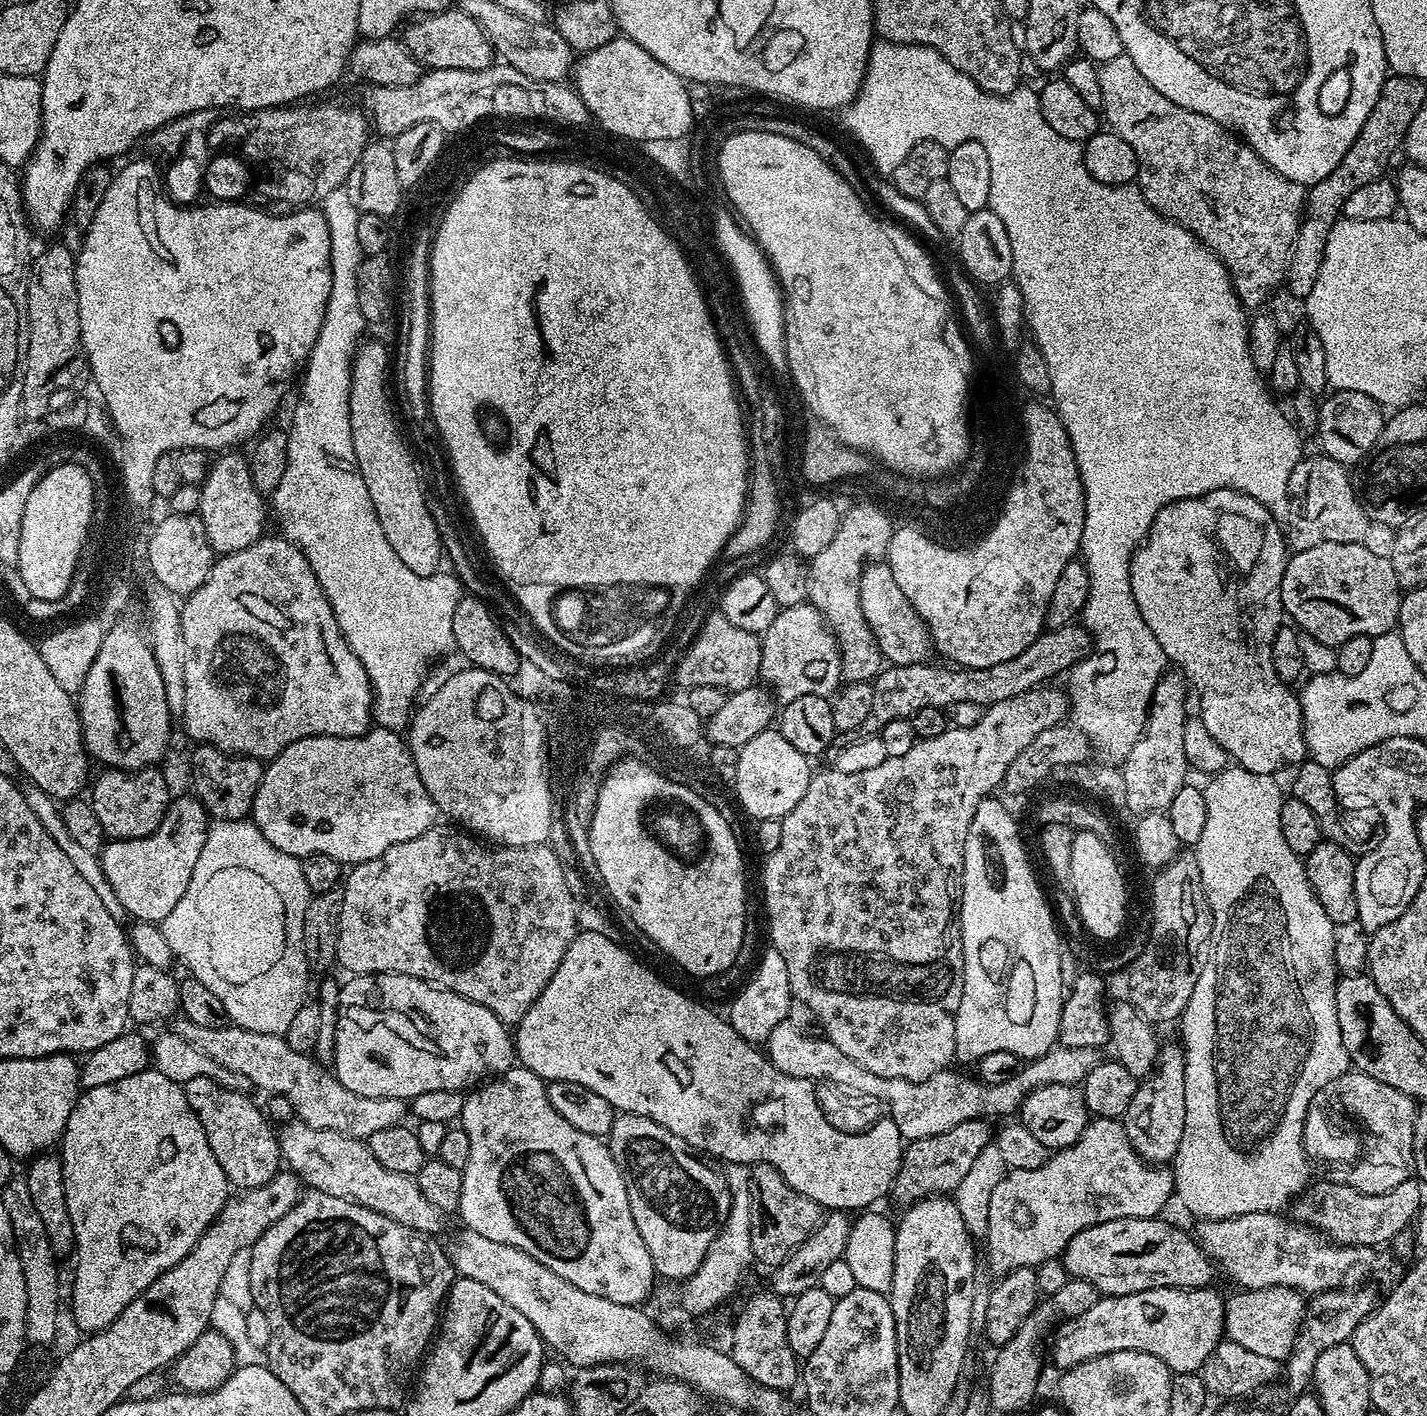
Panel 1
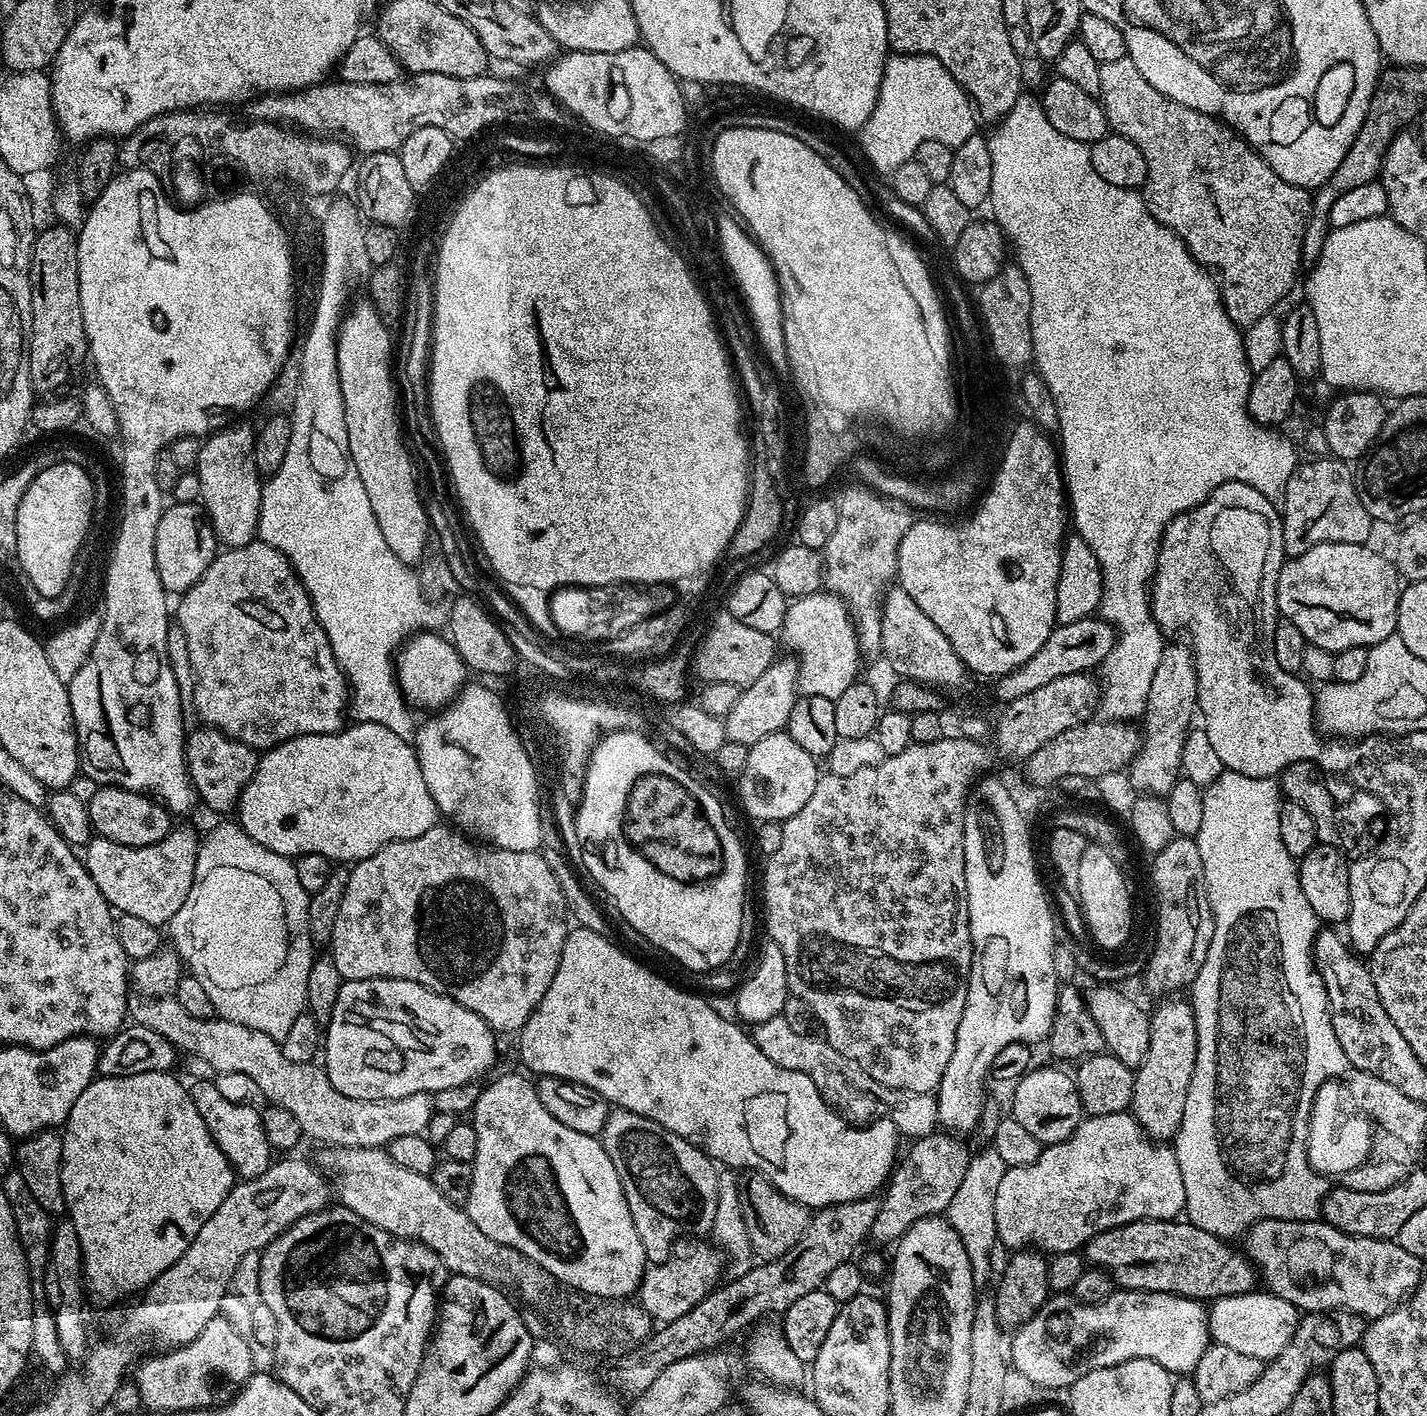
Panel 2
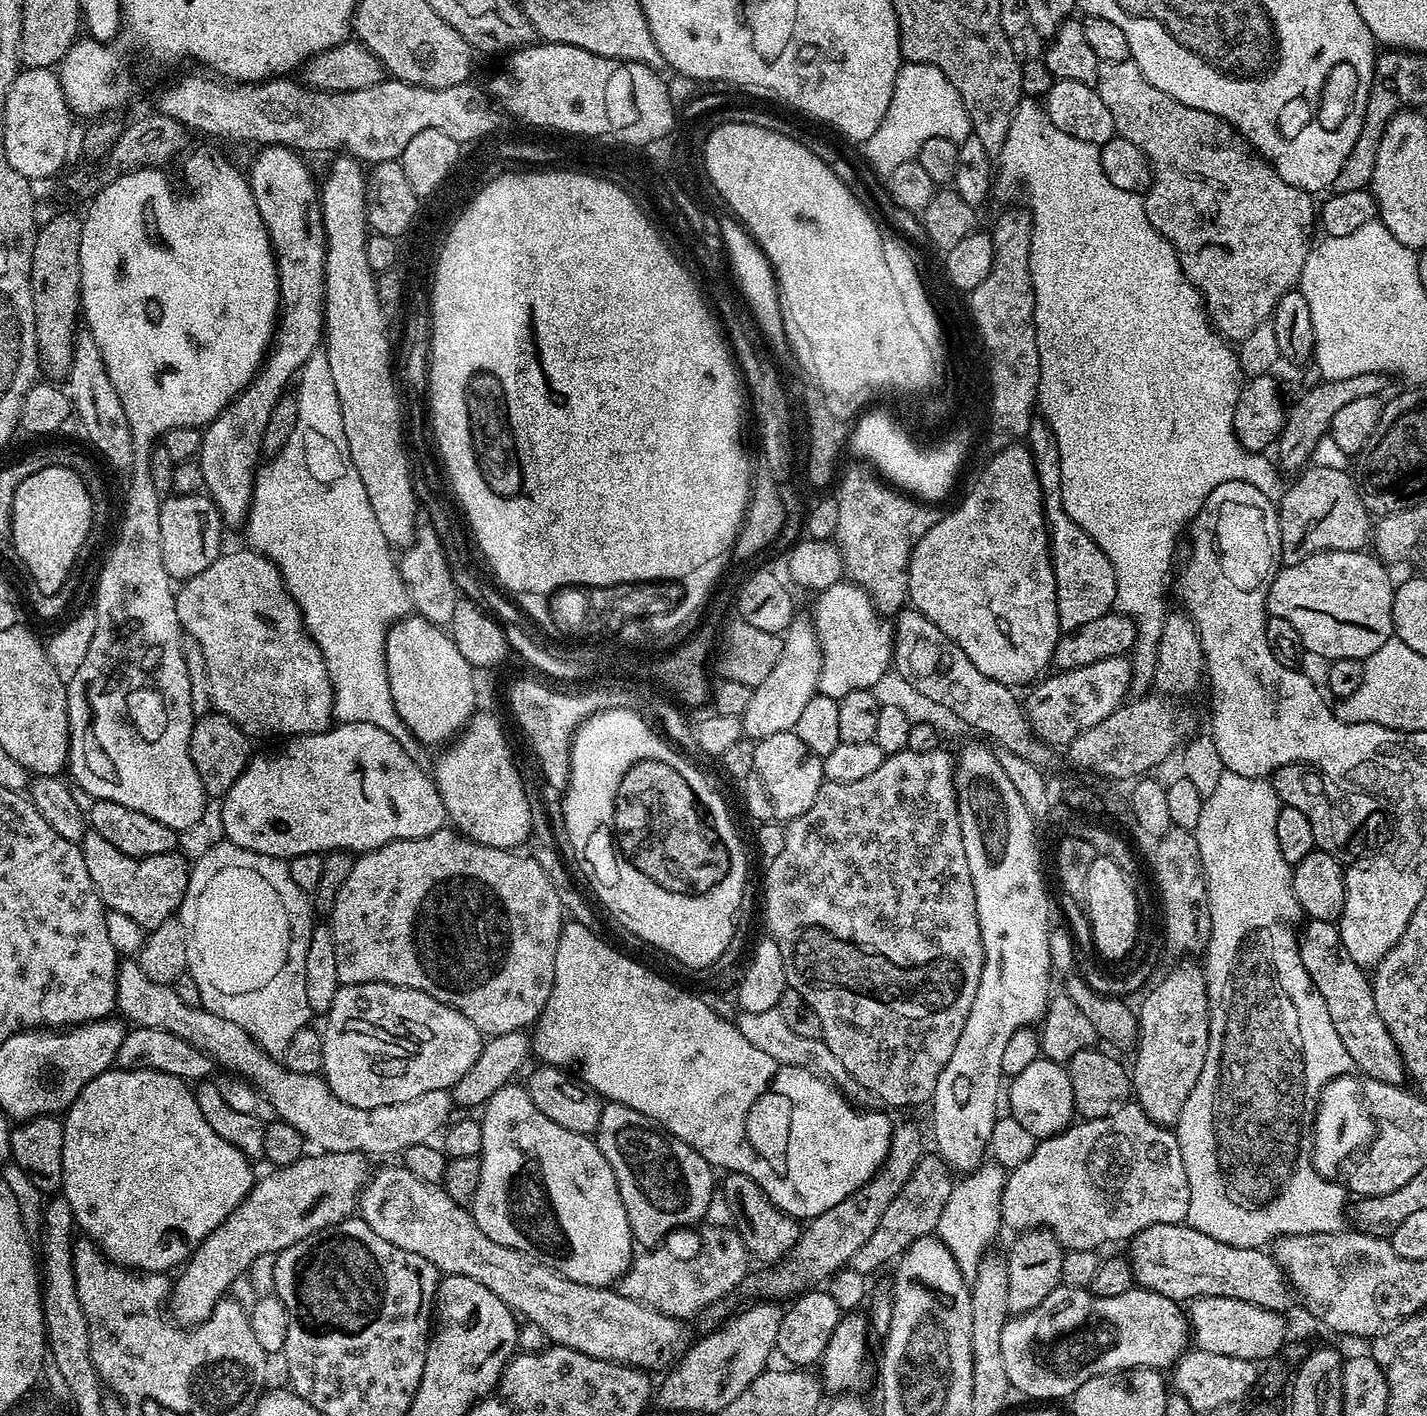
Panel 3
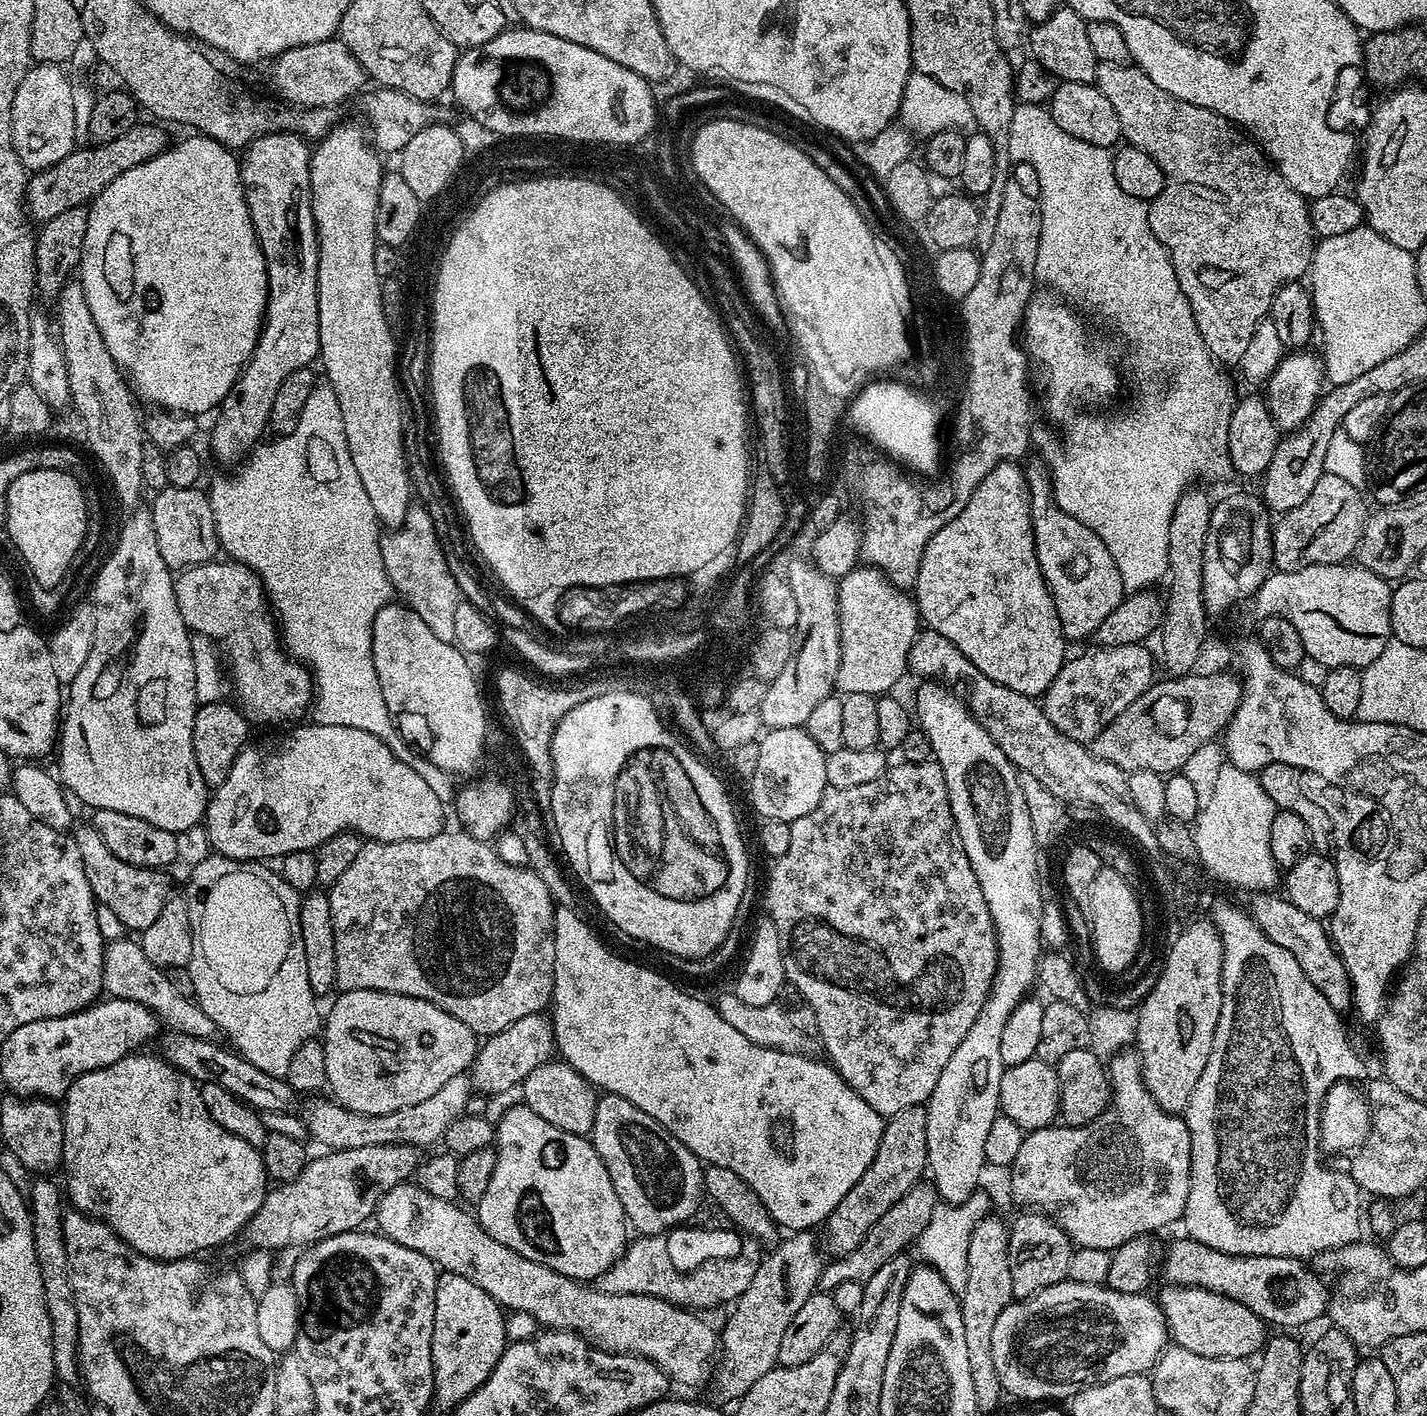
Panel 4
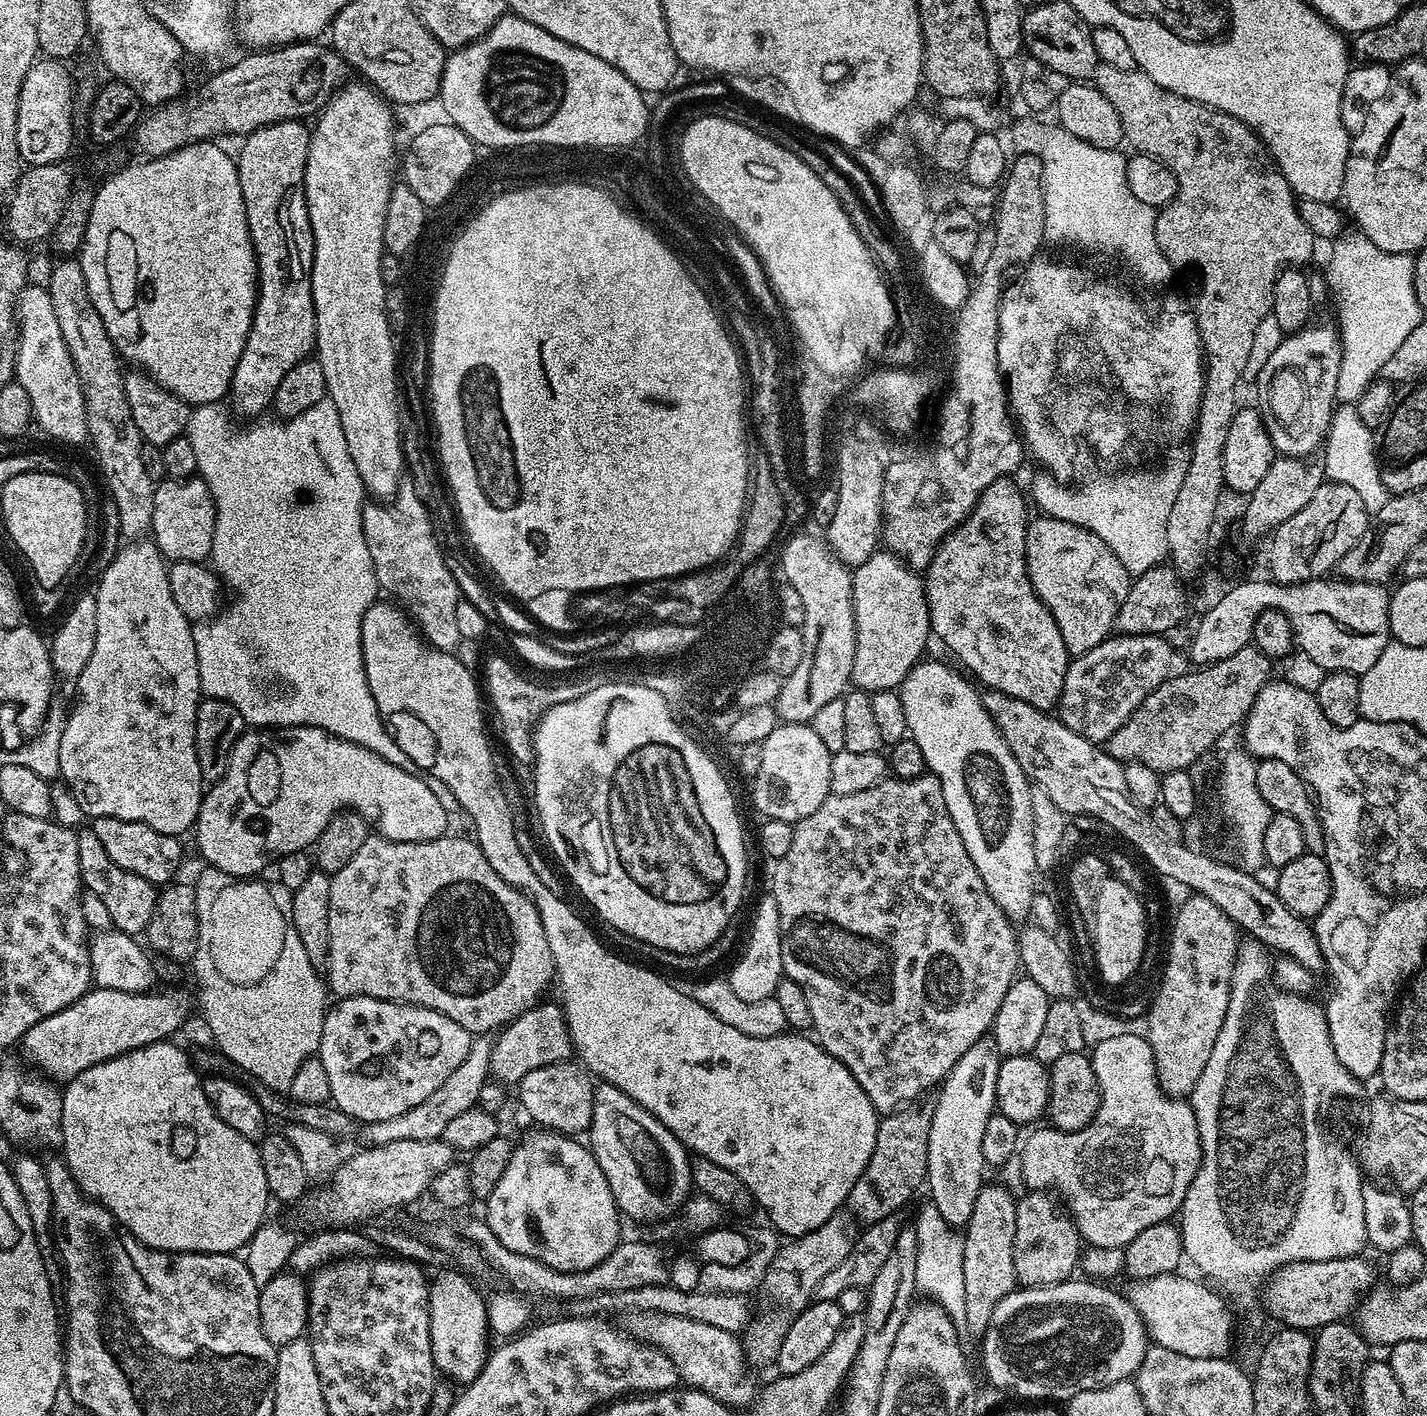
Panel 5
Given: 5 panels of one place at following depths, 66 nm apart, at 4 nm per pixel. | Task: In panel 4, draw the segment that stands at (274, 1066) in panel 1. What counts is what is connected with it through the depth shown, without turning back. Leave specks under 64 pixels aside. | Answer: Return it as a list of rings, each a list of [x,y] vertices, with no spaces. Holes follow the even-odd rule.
[[[131,939],[113,940],[105,947],[102,962],[104,992],[111,999],[129,1000],[146,1006],[167,1031],[194,1034],[194,1038],[213,1039],[218,1032],[216,1024],[210,1022],[210,1018],[206,1018],[206,1014],[200,1009],[199,1004],[193,1002],[189,997],[178,994],[178,990],[174,990],[174,986],[170,986],[167,971],[154,966],[146,958],[140,943]],[[467,1075],[455,1076],[450,1078],[450,1082],[446,1082],[446,1086],[442,1086],[442,1090],[430,1094],[430,1098],[426,1098],[426,1102],[418,1102],[418,1106],[406,1106],[402,1110],[394,1110],[390,1114],[374,1114],[367,1116],[366,1114],[358,1114],[352,1112],[349,1108],[342,1107],[336,1103],[335,1099],[316,1100],[320,1098],[308,1098],[302,1104],[302,1119],[308,1128],[308,1135],[312,1140],[316,1139],[318,1143],[325,1144],[325,1149],[335,1150],[338,1148],[357,1148],[358,1146],[382,1146],[383,1144],[411,1144],[413,1148],[421,1150],[427,1149],[427,1144],[443,1141],[446,1130],[450,1126],[450,1122],[454,1122],[458,1117],[465,1115],[468,1104],[468,1095],[473,1095],[474,1089]]]

